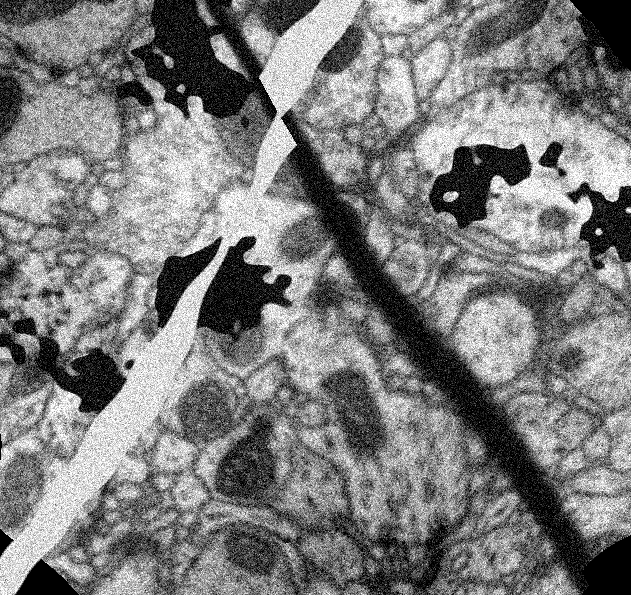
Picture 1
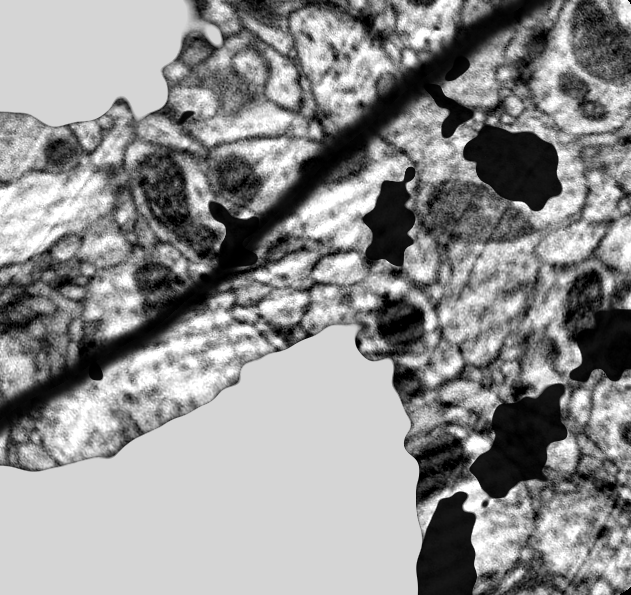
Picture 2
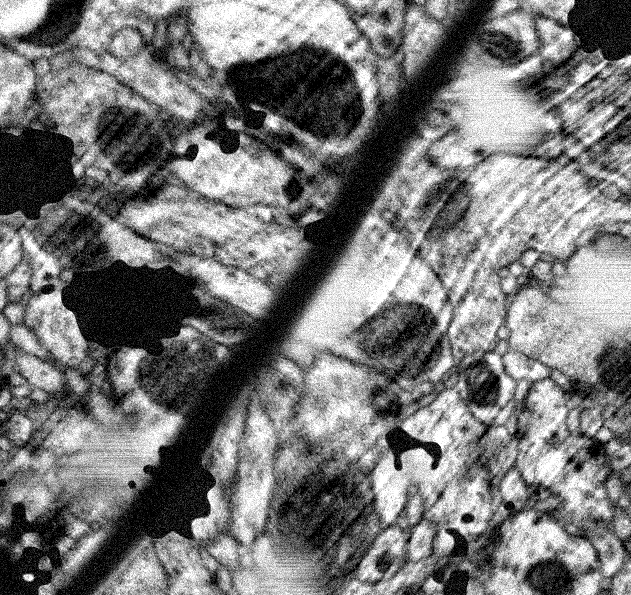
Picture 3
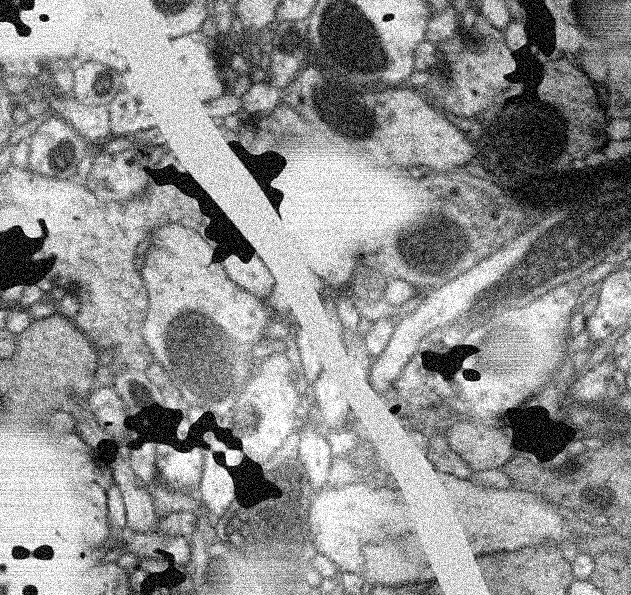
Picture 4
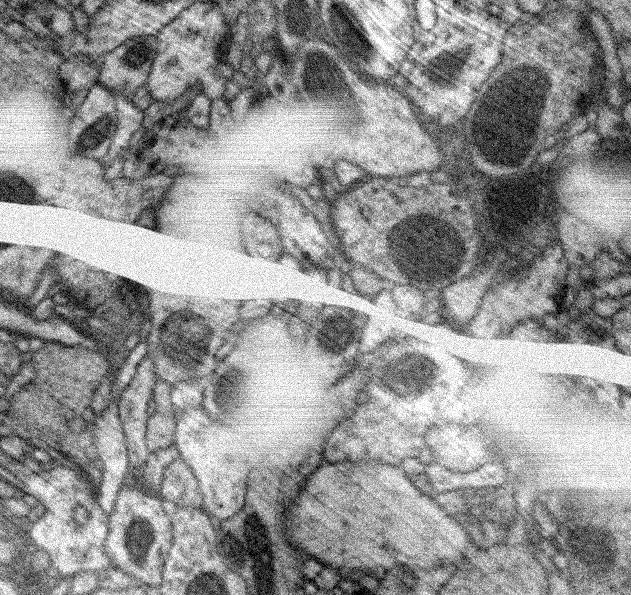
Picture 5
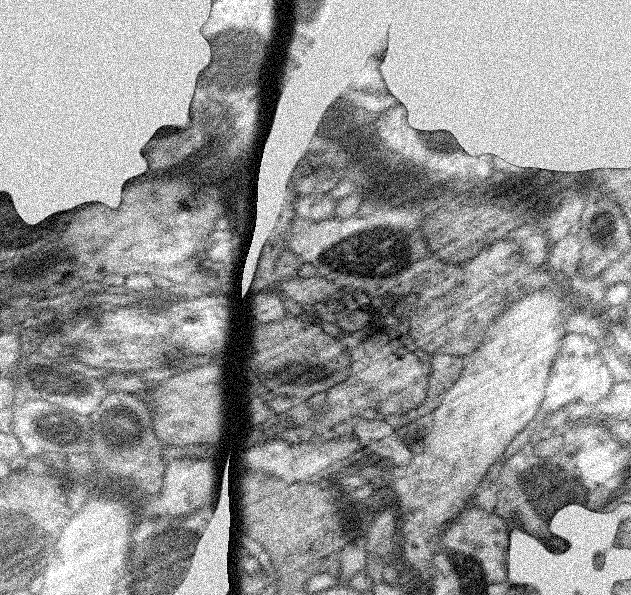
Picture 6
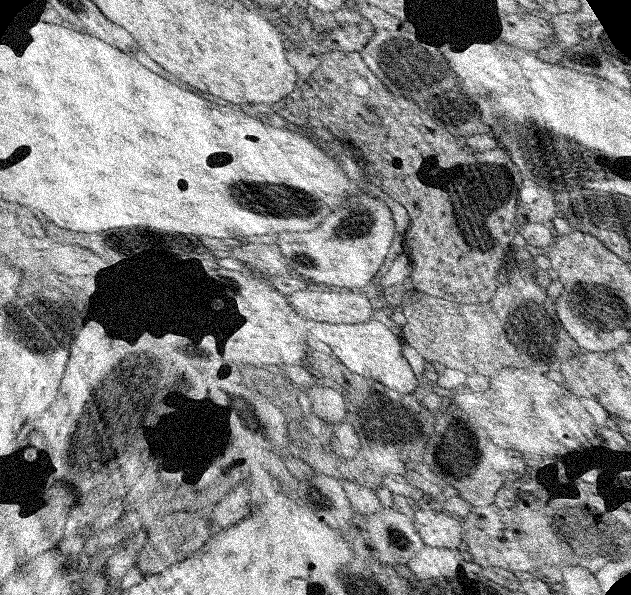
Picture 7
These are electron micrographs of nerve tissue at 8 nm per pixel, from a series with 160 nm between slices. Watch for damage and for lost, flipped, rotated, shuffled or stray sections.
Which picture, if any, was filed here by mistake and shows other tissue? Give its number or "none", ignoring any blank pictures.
7

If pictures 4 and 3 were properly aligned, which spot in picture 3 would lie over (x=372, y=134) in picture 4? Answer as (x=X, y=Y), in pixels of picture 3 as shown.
(x=300, y=181)

